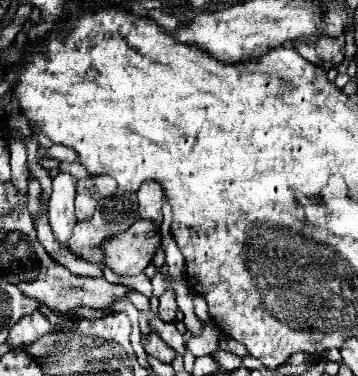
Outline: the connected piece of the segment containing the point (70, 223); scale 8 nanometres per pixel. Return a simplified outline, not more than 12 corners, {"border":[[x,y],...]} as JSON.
{"border":[[53,179],[49,225],[59,245],[67,245],[77,225],[75,179]]}

